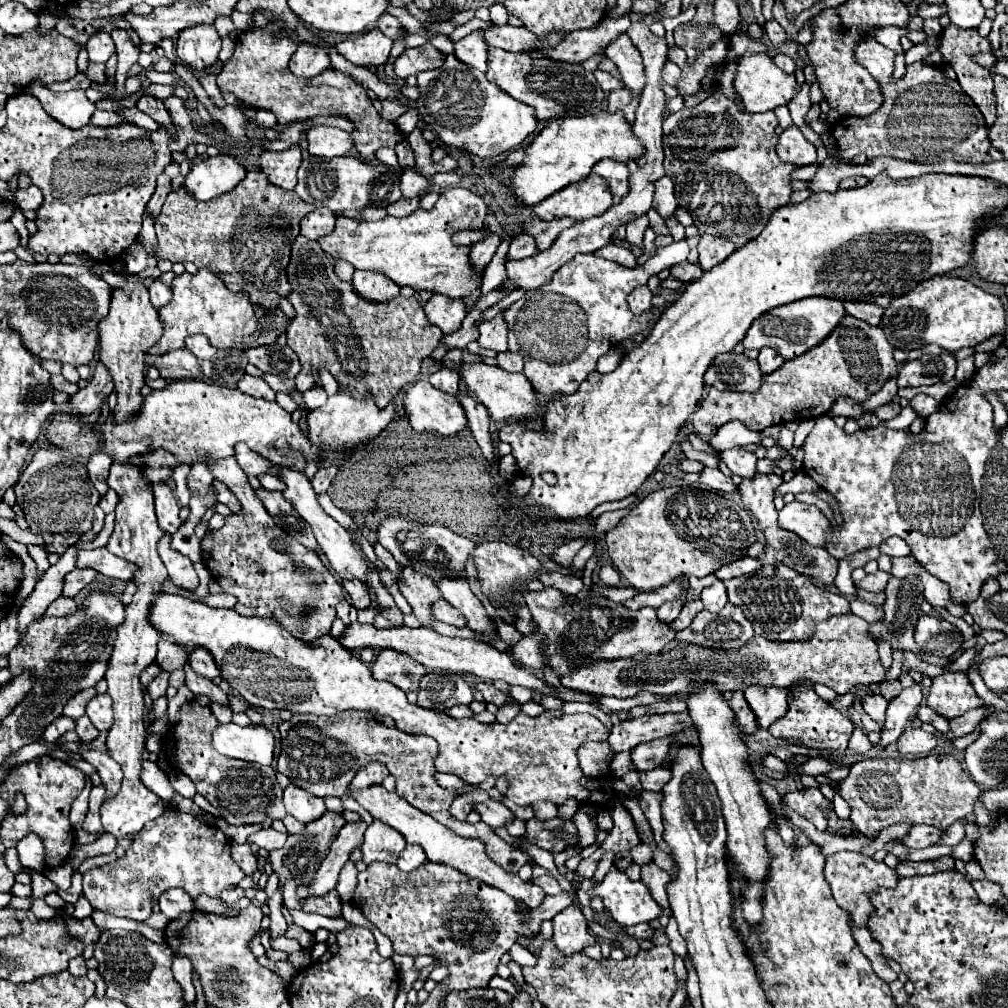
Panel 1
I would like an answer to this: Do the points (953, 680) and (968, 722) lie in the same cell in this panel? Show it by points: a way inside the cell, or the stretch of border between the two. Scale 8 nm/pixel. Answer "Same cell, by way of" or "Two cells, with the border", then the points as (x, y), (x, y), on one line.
Two cells, with the border (950, 720), (985, 704)

